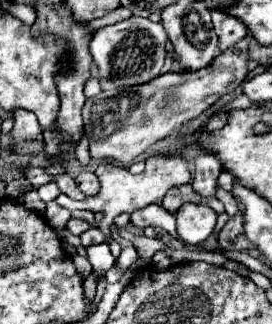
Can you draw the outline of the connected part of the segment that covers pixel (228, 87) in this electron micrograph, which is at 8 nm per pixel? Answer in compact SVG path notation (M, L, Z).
M247 39L233 49L217 55L209 67L195 73L165 73L143 85L115 89L113 97L91 97L83 105L83 123L89 137L93 159L113 159L119 165L131 165L155 141L183 127L191 119L209 109L221 95L233 93L249 73L247 69Z

